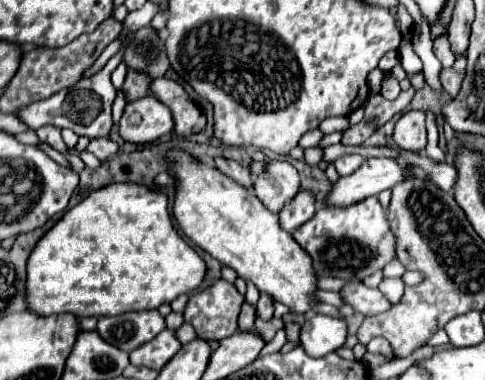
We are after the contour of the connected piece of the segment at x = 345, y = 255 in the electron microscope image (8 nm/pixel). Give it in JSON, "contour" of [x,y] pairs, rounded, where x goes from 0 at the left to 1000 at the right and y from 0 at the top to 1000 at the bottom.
{"contour":[[[779,518],[751,524],[730,545],[668,545],[602,618],[610,639],[643,676],[656,729],[697,729],[709,739],[751,739],[759,724],[792,708],[816,676],[816,624],[796,576],[796,550]]]}

